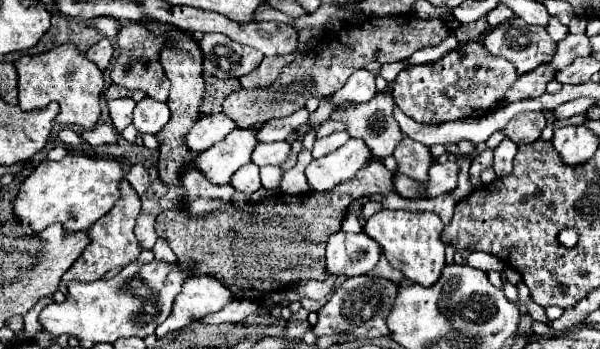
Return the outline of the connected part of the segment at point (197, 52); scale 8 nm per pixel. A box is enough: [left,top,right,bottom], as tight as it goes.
[141,18,205,184]

